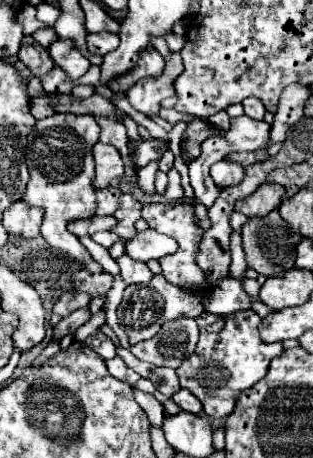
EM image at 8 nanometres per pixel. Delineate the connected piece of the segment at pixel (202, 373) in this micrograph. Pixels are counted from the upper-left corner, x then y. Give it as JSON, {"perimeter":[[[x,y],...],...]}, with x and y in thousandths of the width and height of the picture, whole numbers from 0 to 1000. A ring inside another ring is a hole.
{"perimeter":[[[754,679],[741,688],[716,688],[709,697],[722,714],[703,727],[665,727],[658,718],[639,718],[626,766],[562,806],[581,849],[601,849],[613,862],[626,862],[652,884],[652,902],[677,915],[728,910],[748,897],[767,858],[824,836],[856,814],[863,788],[907,766],[901,749],[843,749],[831,740],[831,692],[812,679]],[[639,828],[658,828],[684,841],[696,836],[696,845],[645,841]]]}

